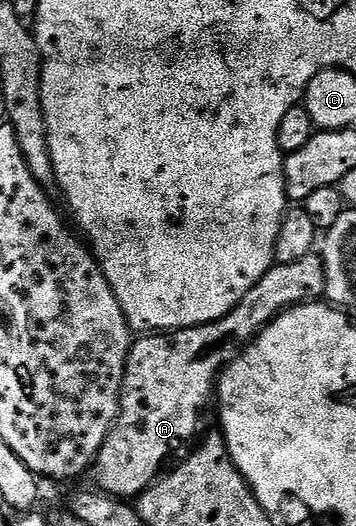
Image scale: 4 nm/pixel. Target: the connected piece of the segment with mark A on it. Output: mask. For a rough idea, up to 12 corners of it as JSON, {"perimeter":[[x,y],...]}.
{"perimeter":[[316,252],[223,319],[134,340],[91,473],[136,499],[202,436],[222,369],[325,297]]}

